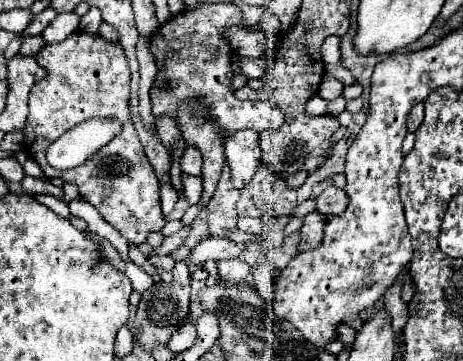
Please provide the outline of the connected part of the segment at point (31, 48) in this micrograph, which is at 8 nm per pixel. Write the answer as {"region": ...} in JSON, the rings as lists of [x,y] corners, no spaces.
{"region":[[[33,36],[33,38],[25,38],[19,54],[37,54],[41,48],[45,46],[43,38],[41,36]]]}

